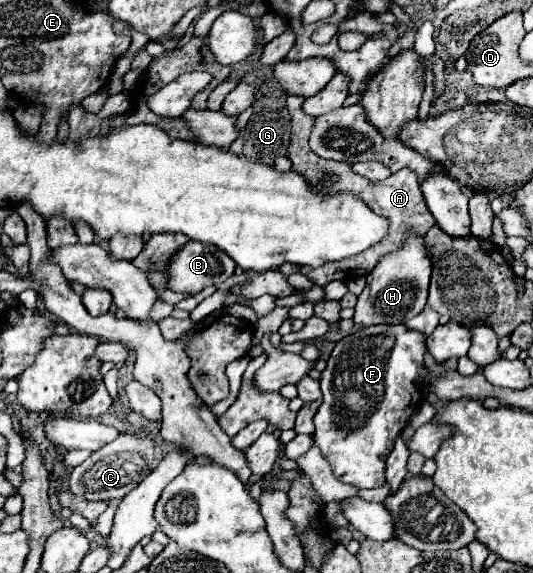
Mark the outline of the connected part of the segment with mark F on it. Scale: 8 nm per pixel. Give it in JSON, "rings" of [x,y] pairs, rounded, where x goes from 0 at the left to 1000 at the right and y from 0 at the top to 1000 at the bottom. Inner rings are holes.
{"rings":[[[760,565],[749,569],[696,569],[659,579],[629,600],[617,621],[614,642],[602,649],[606,705],[591,723],[591,771],[602,782],[610,803],[621,810],[625,827],[644,841],[670,852],[711,852],[722,845],[722,803],[737,785],[741,764],[752,757],[767,729],[782,719],[790,688],[779,674],[786,649],[794,646],[794,618],[801,586],[775,579]]]}

